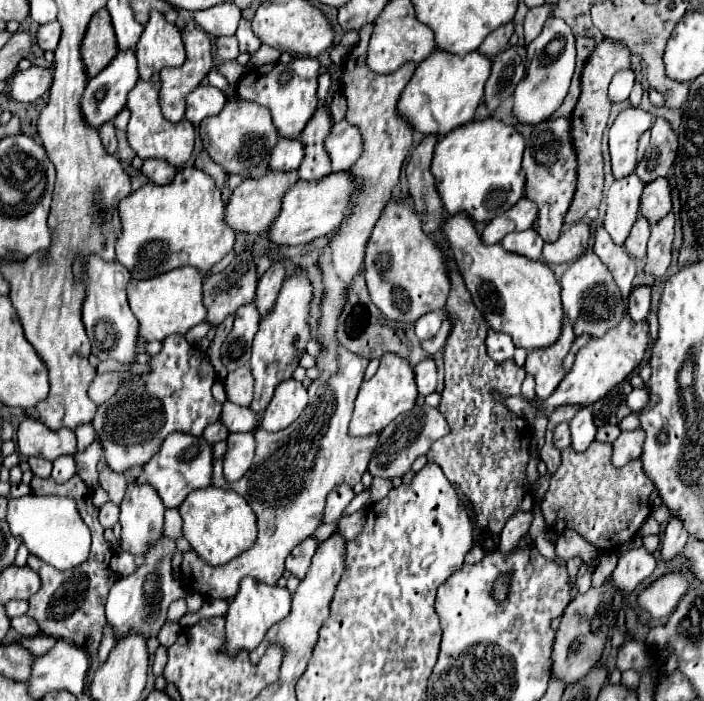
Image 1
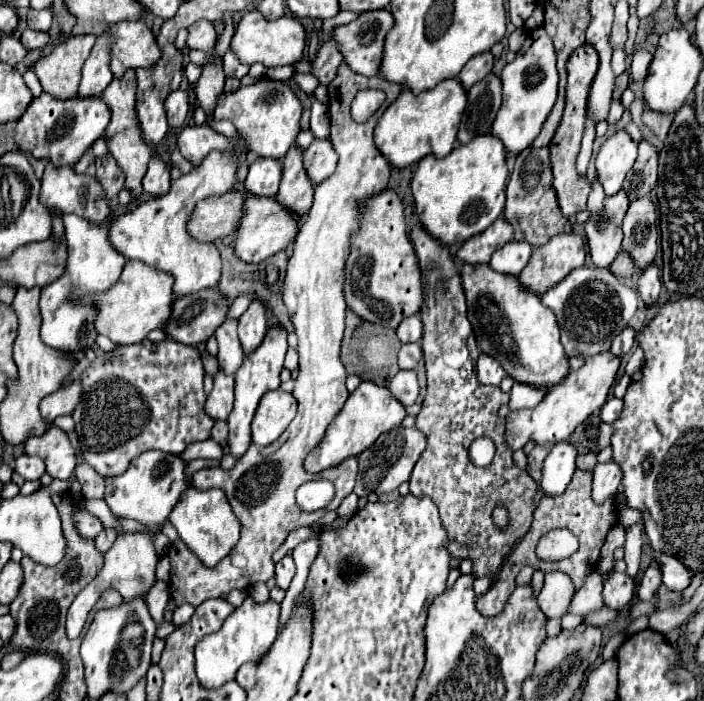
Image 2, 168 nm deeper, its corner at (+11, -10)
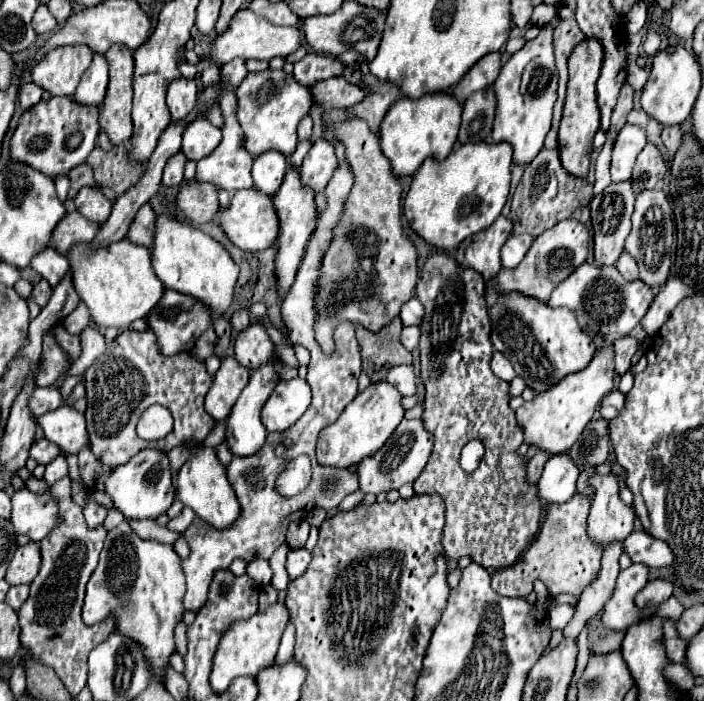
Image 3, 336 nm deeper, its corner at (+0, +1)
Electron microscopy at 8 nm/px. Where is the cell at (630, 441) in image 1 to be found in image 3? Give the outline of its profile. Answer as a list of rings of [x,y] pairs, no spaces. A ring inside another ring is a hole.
[[[615,474],[595,476],[591,480],[595,486],[595,498],[587,516],[587,534],[603,550],[613,542],[621,542],[633,532],[635,512],[623,500],[619,500],[619,484]]]

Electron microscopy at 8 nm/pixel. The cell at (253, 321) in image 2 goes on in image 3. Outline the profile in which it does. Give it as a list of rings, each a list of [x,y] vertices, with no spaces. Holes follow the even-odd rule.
[[[255,322],[243,332],[239,332],[235,340],[235,358],[239,360],[241,366],[255,370],[261,364],[267,364],[271,356],[273,356],[273,342],[269,340],[265,326],[261,322]]]

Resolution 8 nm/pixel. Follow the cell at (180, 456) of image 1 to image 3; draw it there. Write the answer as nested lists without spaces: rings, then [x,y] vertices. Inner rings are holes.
[[[141,450],[129,462],[117,466],[111,476],[105,480],[105,492],[113,502],[113,508],[119,510],[129,520],[139,518],[157,518],[167,512],[171,502],[175,500],[173,478],[169,470],[169,458],[165,452]]]

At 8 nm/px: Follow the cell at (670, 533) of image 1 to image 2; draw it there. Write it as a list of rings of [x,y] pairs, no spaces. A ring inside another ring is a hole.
[[[654,561],[648,565],[646,573],[644,573],[644,579],[642,579],[642,585],[640,585],[640,591],[638,591],[638,597],[642,601],[648,601],[654,597],[654,593],[658,591],[662,583],[662,571],[660,571],[660,563]]]

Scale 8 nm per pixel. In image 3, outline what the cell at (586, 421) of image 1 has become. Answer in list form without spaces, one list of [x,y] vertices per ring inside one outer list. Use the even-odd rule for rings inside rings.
[[[553,456],[547,460],[541,478],[537,480],[537,498],[547,512],[555,504],[567,502],[575,494],[579,468],[569,456]]]

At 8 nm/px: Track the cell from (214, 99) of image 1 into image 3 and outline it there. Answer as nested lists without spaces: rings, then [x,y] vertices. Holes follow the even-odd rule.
[[[177,78],[173,84],[169,84],[167,90],[167,106],[171,112],[171,120],[183,120],[187,118],[193,108],[195,108],[195,100],[197,100],[197,84],[195,80],[187,80],[187,78]]]

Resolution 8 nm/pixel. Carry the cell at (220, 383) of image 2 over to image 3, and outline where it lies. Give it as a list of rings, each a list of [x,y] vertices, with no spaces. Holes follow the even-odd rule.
[[[233,356],[223,358],[221,368],[213,376],[213,384],[205,396],[205,412],[215,420],[225,420],[241,390],[247,386],[249,376],[251,370],[243,368]]]

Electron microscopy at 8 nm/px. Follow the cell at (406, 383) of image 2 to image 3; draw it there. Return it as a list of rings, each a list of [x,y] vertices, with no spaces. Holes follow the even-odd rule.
[[[393,366],[385,380],[389,384],[393,384],[403,396],[413,396],[415,394],[415,374],[413,374],[413,366]]]

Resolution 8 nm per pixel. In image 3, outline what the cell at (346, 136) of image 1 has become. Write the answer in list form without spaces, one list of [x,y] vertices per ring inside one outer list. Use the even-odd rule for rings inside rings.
[[[321,138],[311,146],[311,150],[307,152],[307,156],[299,168],[301,184],[305,188],[311,188],[315,194],[319,194],[325,190],[325,186],[331,180],[337,166],[339,164],[337,164],[333,144]]]

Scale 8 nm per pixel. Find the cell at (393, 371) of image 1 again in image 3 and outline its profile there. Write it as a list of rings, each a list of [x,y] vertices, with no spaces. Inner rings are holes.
[[[387,382],[371,384],[367,390],[359,392],[355,400],[343,410],[343,414],[329,424],[319,434],[317,444],[317,460],[321,466],[333,466],[333,468],[353,468],[357,466],[365,456],[373,456],[393,434],[393,430],[403,420],[403,406],[401,396],[391,388]]]

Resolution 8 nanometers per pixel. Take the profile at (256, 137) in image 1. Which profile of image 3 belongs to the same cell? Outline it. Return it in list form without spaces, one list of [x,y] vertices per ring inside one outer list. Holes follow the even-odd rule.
[[[195,118],[183,134],[183,154],[187,160],[199,162],[201,158],[209,156],[221,142],[221,130],[215,128],[207,118]]]

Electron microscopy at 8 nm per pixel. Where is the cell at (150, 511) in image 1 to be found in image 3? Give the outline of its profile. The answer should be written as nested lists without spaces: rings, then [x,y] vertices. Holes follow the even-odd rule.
[[[124,520],[107,533],[99,564],[87,584],[83,622],[97,624],[109,616],[115,618],[115,630],[143,648],[153,678],[165,682],[169,660],[177,652],[175,626],[185,612],[183,596],[185,576],[173,546],[138,538]]]

